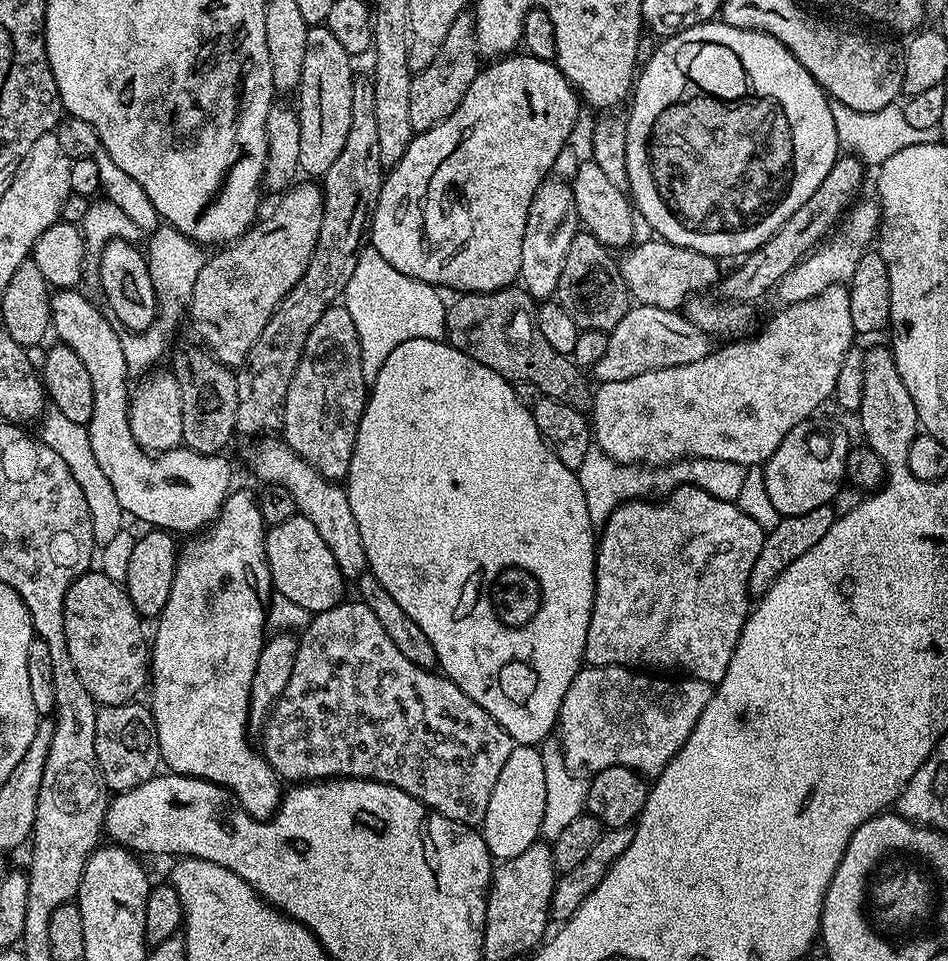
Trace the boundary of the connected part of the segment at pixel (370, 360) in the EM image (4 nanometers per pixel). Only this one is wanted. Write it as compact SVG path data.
M368 254L358 258L354 274L350 274L350 282L346 282L342 306L350 318L354 318L354 330L358 330L365 380L375 380L378 370L382 370L382 362L390 358L394 346L402 346L402 342L410 342L410 338L445 339L444 323L448 309L446 300L439 295L443 296L433 285L394 270L386 258L373 258Z

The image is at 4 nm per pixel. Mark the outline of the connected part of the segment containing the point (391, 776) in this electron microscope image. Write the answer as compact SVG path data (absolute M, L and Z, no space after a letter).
M341 602L337 608L331 608L325 612L315 613L309 619L306 627L303 629L302 635L299 637L296 645L296 657L294 658L294 674L290 674L290 682L286 682L286 690L281 694L280 701L272 708L272 713L262 729L264 735L264 748L262 747L262 755L268 761L271 771L275 772L284 782L323 782L326 780L335 780L337 778L351 778L354 780L377 780L379 784L389 784L398 790L402 790L406 794L410 794L415 800L421 800L426 807L434 809L438 814L442 814L451 820L457 820L460 824L470 824L473 826L483 825L486 818L486 806L490 806L490 794L494 794L494 782L498 782L498 774L502 771L502 765L506 763L506 758L510 758L510 750L514 746L514 741L510 734L506 734L502 730L502 726L498 726L498 722L494 722L494 718L490 718L490 714L486 714L486 710L482 710L482 706L478 706L470 699L464 691L459 688L453 680L441 674L436 670L429 670L418 666L414 662L410 662L410 658L406 658L406 654L402 654L402 650L398 650L398 646L394 646L394 642L390 642L390 634L386 634L386 630L382 630L382 622L378 622L378 618L374 618L374 610L370 610L370 606L366 606L363 602L355 602L356 604L348 604L349 602Z

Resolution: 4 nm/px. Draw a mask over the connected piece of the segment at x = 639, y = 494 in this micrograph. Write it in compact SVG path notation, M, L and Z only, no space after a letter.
M589 447L582 466L578 469L580 485L584 491L586 510L590 510L593 525L602 526L608 521L608 516L620 504L630 500L651 497L657 488L660 494L667 494L673 488L682 484L692 484L696 488L714 494L719 500L736 501L742 489L742 482L746 479L748 468L738 462L722 462L714 458L689 458L677 460L667 466L637 466L634 464L620 464L616 460L601 452L599 448Z

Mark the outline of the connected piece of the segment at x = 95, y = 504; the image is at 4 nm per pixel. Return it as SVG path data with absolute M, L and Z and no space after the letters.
M51 402L45 405L40 426L42 426L40 439L66 462L66 466L70 466L71 474L82 487L82 492L86 496L87 509L90 510L93 545L97 549L108 547L117 538L122 528L124 513L118 498L115 497L110 480L102 473L102 468L98 466L98 460L94 457L87 427L63 416L62 410Z

